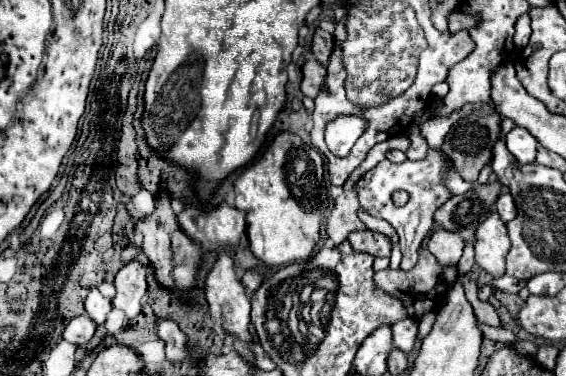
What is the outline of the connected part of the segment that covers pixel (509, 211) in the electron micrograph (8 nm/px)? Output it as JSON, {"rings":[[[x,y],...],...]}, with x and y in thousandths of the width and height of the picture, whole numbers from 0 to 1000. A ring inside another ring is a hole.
{"rings":[[[889,508],[878,524],[875,551],[878,551],[878,566],[882,566],[882,577],[885,577],[889,593],[899,593],[910,577],[910,540],[906,540],[906,529],[903,529],[903,519],[896,508]]]}

